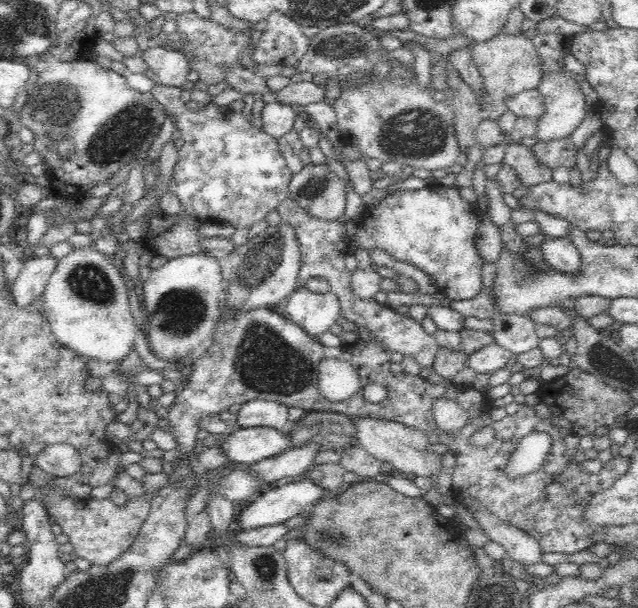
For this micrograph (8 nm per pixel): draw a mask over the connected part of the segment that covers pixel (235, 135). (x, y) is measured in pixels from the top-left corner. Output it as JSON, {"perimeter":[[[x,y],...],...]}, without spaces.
{"perimeter":[[[159,85],[153,87],[150,92],[167,114],[178,118],[176,126],[181,130],[181,140],[185,142],[178,149],[178,160],[168,188],[181,201],[186,216],[194,216],[209,224],[229,222],[236,229],[251,229],[290,196],[288,188],[293,176],[281,156],[277,139],[247,123],[241,113],[221,112],[213,104],[205,106],[203,112],[189,110],[182,104],[180,88]]]}

